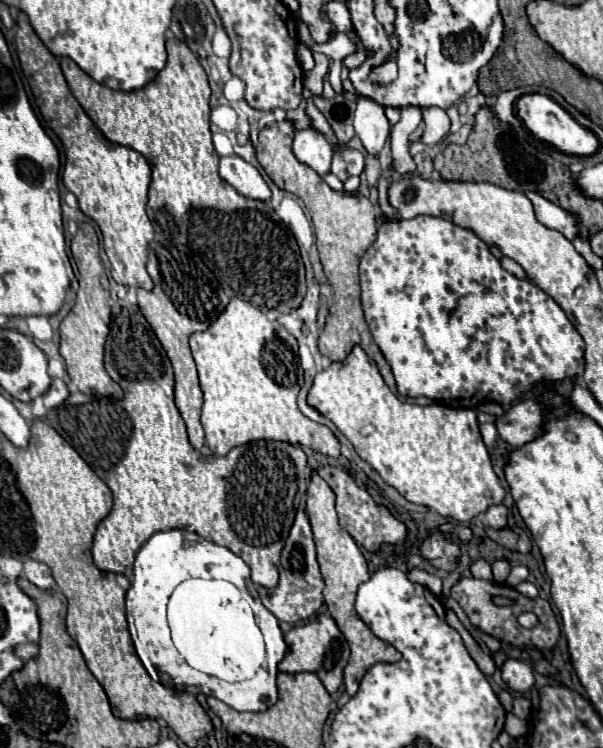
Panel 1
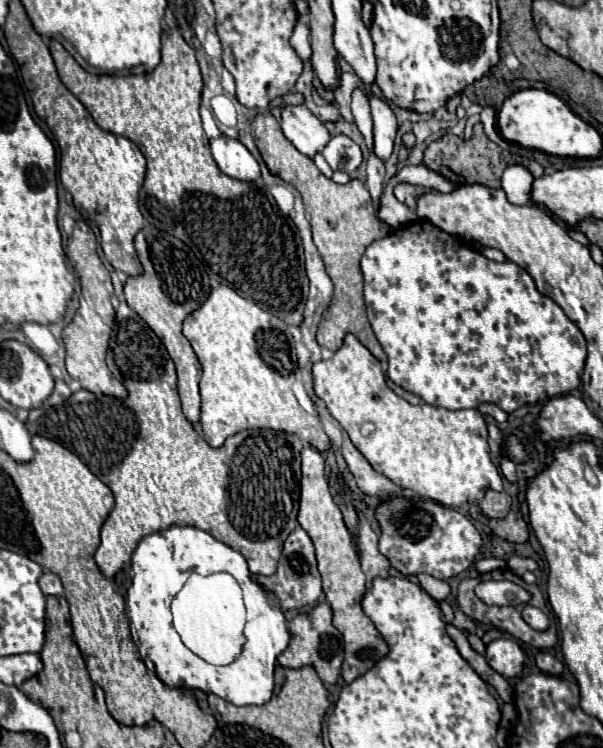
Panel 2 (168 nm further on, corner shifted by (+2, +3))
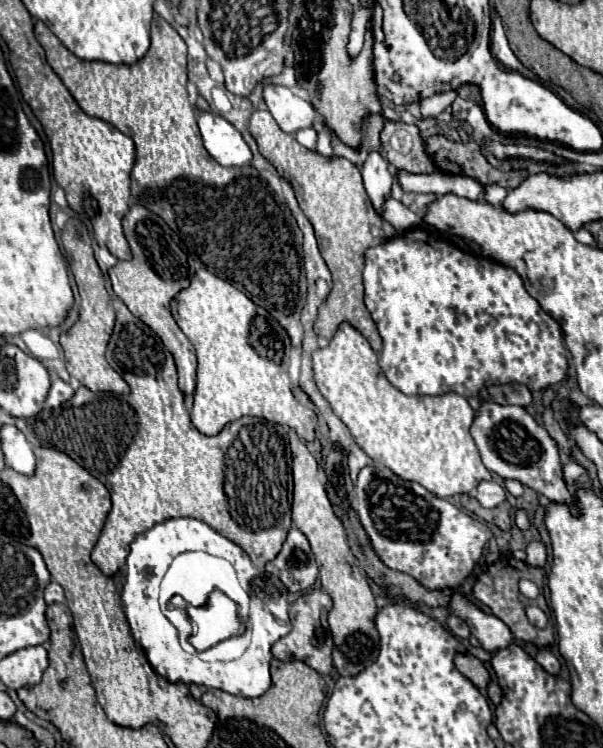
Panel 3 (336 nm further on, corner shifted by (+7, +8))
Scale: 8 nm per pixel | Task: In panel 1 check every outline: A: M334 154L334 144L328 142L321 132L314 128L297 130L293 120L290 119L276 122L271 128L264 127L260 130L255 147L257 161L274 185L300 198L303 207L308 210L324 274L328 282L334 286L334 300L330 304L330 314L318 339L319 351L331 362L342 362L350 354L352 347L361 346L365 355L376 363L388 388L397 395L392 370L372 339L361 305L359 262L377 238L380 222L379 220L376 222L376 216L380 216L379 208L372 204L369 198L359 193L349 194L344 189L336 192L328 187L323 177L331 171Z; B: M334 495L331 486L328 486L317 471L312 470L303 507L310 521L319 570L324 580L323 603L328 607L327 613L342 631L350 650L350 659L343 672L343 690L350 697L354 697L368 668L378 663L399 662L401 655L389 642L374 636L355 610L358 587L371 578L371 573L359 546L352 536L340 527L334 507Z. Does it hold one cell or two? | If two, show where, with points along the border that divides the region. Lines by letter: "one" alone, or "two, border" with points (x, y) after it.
A: two, border (297, 130), (292, 139), (293, 154), (298, 160), (311, 167), (322, 177)
B: one

